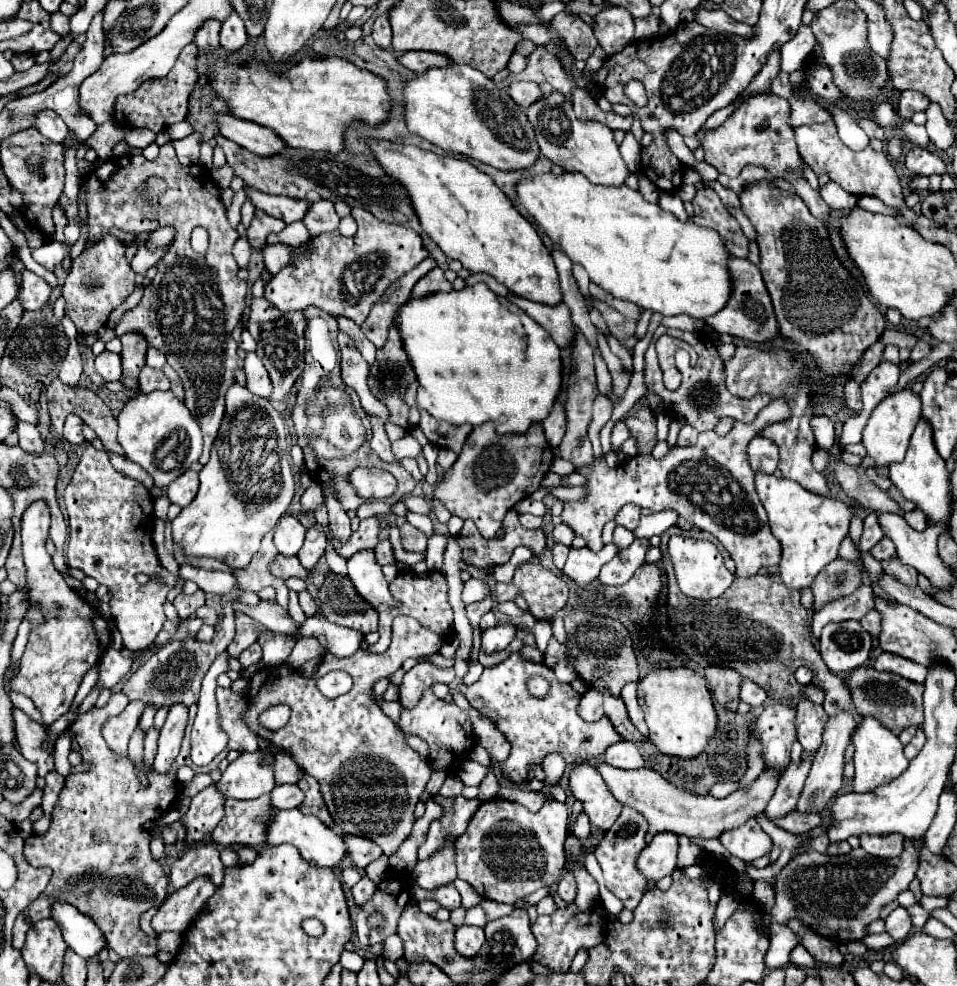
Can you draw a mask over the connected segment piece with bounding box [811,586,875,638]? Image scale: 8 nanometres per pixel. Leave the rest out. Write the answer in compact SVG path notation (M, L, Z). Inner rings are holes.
M861 586L851 598L839 598L831 604L827 604L823 610L813 614L811 620L811 632L815 638L821 636L823 626L829 622L845 622L845 620L861 620L869 610L875 606L875 594L871 586Z

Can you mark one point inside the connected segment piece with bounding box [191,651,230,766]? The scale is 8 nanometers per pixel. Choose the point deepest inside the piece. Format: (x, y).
(207, 737)

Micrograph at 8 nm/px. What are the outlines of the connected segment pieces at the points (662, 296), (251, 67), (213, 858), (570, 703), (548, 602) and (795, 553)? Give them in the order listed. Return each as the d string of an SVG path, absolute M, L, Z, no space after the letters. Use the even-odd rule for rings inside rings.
M543 174L519 182L517 208L535 220L549 238L559 246L575 264L581 264L591 282L619 300L629 300L639 308L649 308L663 316L687 314L691 318L705 320L707 316L723 310L733 294L727 252L719 232L697 226L693 222L681 222L671 212L661 210L657 204L649 204L639 192L629 186L595 186L581 174Z
M307 56L281 76L257 62L237 66L215 60L209 76L213 92L223 96L231 106L231 112L237 116L215 116L221 134L259 158L277 156L287 146L339 154L343 150L343 134L353 122L375 128L389 120L389 108L393 104L387 94L387 82L381 76L361 70L353 62L337 56Z
M213 844L191 846L181 858L171 866L171 884L175 890L185 888L195 878L207 878L215 886L223 882L223 862L219 858L219 850Z
M515 650L501 664L485 668L475 684L471 686L459 684L459 692L469 700L469 704L477 712L487 716L511 744L511 754L501 764L501 774L515 784L525 782L529 778L529 766L541 764L543 758L551 752L561 754L567 764L579 764L579 762L597 760L611 744L621 742L621 736L617 734L607 716L591 724L581 720L577 714L581 694L579 692L573 694L571 684L559 682L557 678L551 676L555 674L549 666L529 662ZM535 674L549 676L549 692L545 698L533 698L527 690L525 682L527 678L523 676L535 676Z
M527 562L525 566L519 566L515 570L515 576L513 576L513 582L511 584L497 584L495 586L495 598L499 602L515 600L517 596L525 598L529 612L537 620L549 620L549 618L553 618L567 604L569 588L567 588L567 584L565 584L565 580L561 576L557 576L551 570L543 568L539 562Z
M755 472L757 494L767 510L773 534L783 546L783 558L779 564L781 578L785 586L803 590L811 586L815 576L837 558L843 538L849 534L849 524L853 518L851 508L833 496L821 496L805 490L793 480L781 480L775 476Z

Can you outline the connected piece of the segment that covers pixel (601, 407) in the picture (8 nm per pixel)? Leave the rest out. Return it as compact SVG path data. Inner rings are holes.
M599 394L595 398L595 404L593 404L593 420L589 424L589 440L593 444L593 452L595 456L601 454L601 444L599 444L599 432L601 428L607 424L607 420L611 418L611 412L613 412L613 402L609 402L607 396Z

